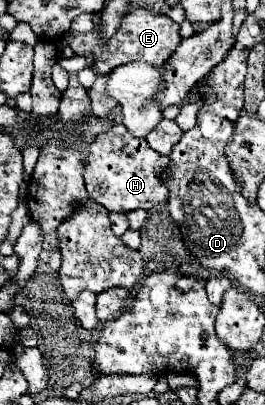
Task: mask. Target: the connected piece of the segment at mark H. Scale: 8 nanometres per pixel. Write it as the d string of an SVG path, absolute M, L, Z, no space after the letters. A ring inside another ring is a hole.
M114 125L106 133L100 133L88 147L88 155L84 161L84 181L88 197L104 209L116 213L126 213L134 209L154 209L168 197L166 183L162 181L162 173L166 173L168 163L168 157L150 149L146 139L130 137L124 125ZM112 163L120 163L114 175Z

